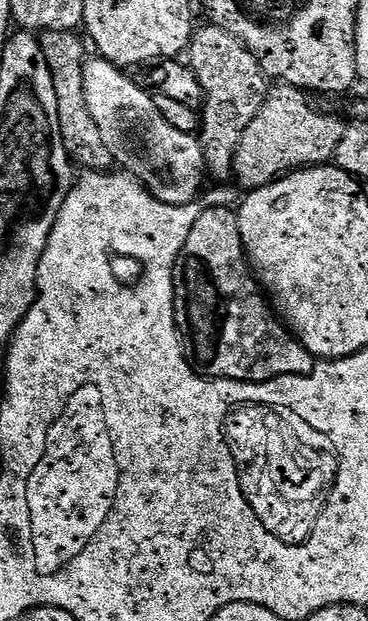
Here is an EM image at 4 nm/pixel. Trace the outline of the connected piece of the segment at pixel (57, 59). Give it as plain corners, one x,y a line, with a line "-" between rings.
75,31
40,32
39,46
45,55
45,63
49,65
49,75
53,75
53,95
57,95
57,127
68,158
78,168
80,165
80,170
83,171
107,171
112,168
113,158
104,147
101,131
97,131
97,123
93,123
93,115
89,115
89,107
85,103
84,38
79,38
79,35

